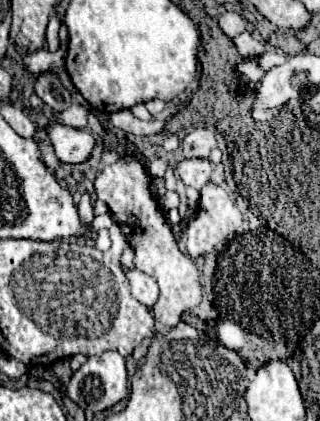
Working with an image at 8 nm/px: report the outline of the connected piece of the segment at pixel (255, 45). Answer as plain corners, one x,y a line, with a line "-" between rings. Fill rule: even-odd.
251,32
239,34
237,38
233,38
233,42
235,42
241,56
245,56
245,54
261,54
261,50
265,50
265,46
259,40
255,40
251,36

